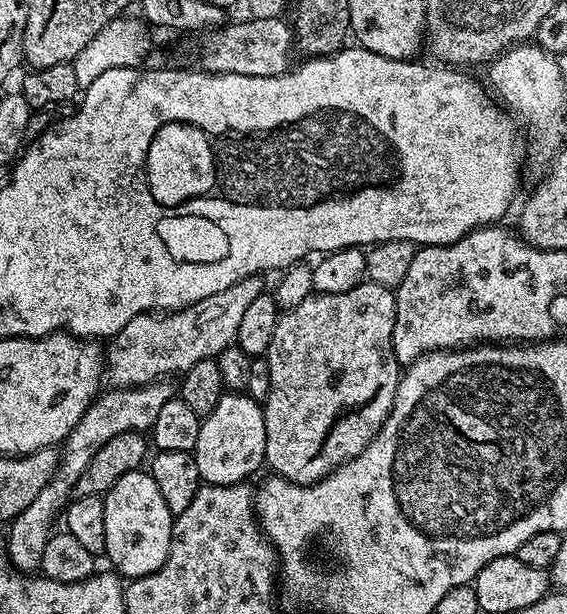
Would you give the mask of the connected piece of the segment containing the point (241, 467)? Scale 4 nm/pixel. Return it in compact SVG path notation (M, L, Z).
M229 391L219 397L219 405L211 409L211 413L201 420L199 441L195 441L192 451L195 465L199 465L202 484L214 487L215 485L235 485L244 483L256 473L265 463L265 450L267 449L267 425L265 424L265 409L258 400L252 399L248 393Z

